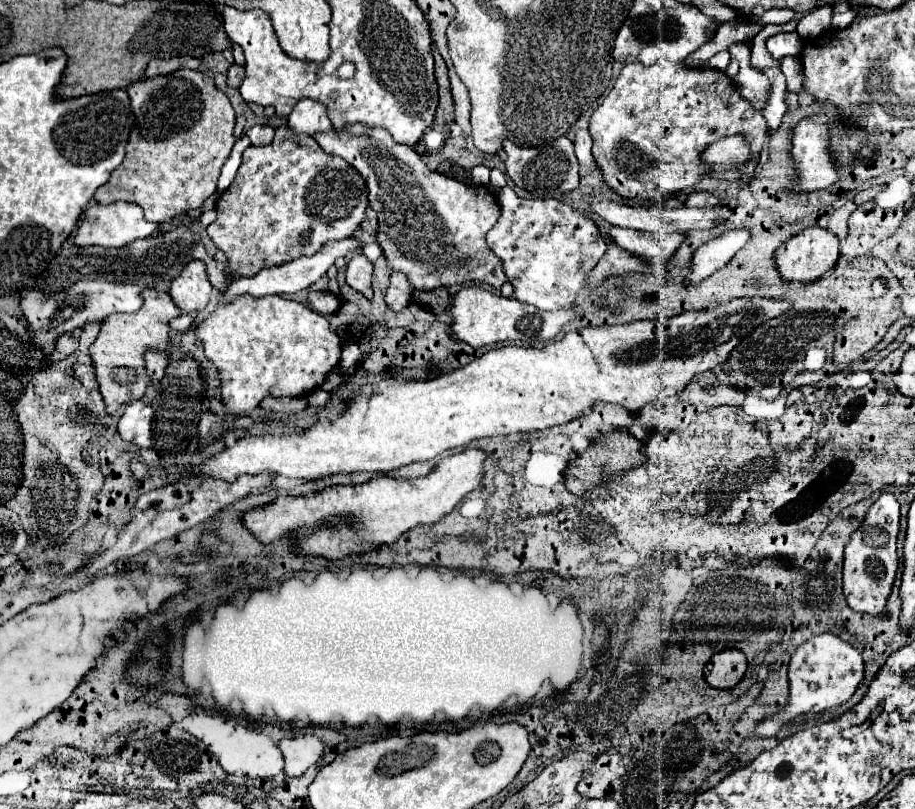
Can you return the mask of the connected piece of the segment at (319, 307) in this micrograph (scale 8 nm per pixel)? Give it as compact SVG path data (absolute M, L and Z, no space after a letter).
M310 292L307 300L321 315L331 315L338 310L338 300L329 292Z

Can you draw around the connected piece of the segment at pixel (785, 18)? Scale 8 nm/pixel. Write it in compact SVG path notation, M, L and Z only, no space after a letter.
M771 9L763 13L761 19L755 19L755 21L751 21L751 23L759 23L759 25L785 24L792 20L795 14L796 13L790 9Z

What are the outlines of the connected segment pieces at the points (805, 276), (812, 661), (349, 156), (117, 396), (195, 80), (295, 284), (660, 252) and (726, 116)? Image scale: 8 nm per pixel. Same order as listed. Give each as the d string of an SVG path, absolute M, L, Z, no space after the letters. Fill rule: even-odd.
M807 227L801 233L793 235L785 243L781 243L775 251L775 265L781 275L785 275L787 281L801 281L811 283L825 275L829 269L833 269L835 261L839 257L839 239L827 229L821 227Z
M833 633L813 635L809 641L799 645L799 649L791 657L787 703L777 713L759 721L757 727L753 729L753 735L755 737L775 737L785 725L793 723L801 715L815 717L829 707L843 705L855 693L861 679L863 679L863 659L853 645L841 641Z
M353 125L341 131L329 131L329 135L319 135L315 141L323 147L325 153L343 157L347 163L351 163L365 179L365 185L369 189L369 207L377 213L379 219L377 243L383 249L389 269L401 271L409 279L413 289L433 291L437 287L465 285L471 281L487 283L499 289L505 283L507 277L501 267L501 261L485 243L487 231L495 225L499 217L497 195L487 189L487 185L469 185L465 181L431 171L411 147L391 143L389 133L385 129Z
M147 289L143 291L143 307L135 313L113 313L101 321L99 335L95 343L89 347L91 365L95 369L95 377L107 405L107 413L113 411L115 405L125 405L133 399L141 399L145 389L151 385L145 375L143 353L149 347L161 349L167 347L169 341L169 319L181 315L177 305L165 291Z
M177 69L169 75L139 79L127 87L127 93L131 97L131 107L137 121L129 135L123 163L113 171L109 183L97 189L95 201L101 205L133 201L145 211L145 219L153 223L163 223L175 215L187 213L189 209L199 209L203 201L215 193L221 167L225 165L231 147L235 145L235 111L227 95L215 87L213 71Z
M343 239L343 241L333 241L333 243L325 243L325 247L321 247L321 251L317 251L317 255L313 257L301 257L277 267L267 267L263 271L259 271L253 277L241 277L241 279L233 279L229 283L229 287L219 295L219 303L233 303L235 299L243 297L243 295L251 295L251 297L265 297L265 295L293 295L299 293L303 289L309 289L313 283L317 283L321 277L325 277L327 269L333 265L333 261L337 257L345 257L349 253L353 253L359 247L359 243L355 239Z
M611 227L609 237L619 247L637 257L661 259L661 261L667 261L685 239L685 235L681 233L645 233L627 227Z
M631 63L625 65L621 75L617 77L611 93L605 97L605 101L593 111L589 121L589 133L593 137L593 157L609 183L609 187L623 195L623 197L639 197L649 201L667 201L675 193L693 187L699 177L705 173L701 171L701 165L697 163L697 155L701 153L701 147L707 147L709 143L717 141L725 135L751 135L753 151L763 149L763 139L767 133L767 123L763 113L755 111L731 85L731 79L715 69L685 69L685 65L673 65L673 63L655 63L651 67L643 63ZM623 145L627 149L639 153L639 159L643 165L621 165L617 161Z

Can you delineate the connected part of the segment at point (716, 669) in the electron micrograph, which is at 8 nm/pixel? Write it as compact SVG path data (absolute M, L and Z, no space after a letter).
M739 649L715 653L705 665L705 681L719 689L731 689L747 671L747 657Z

